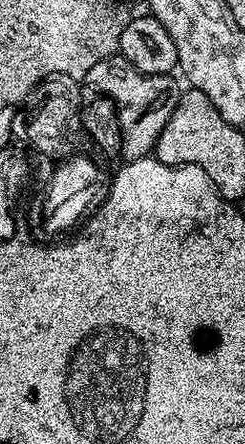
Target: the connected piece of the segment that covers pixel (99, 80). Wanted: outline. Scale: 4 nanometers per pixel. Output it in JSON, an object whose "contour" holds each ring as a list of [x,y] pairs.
{"contour":[[[114,56],[99,60],[91,72],[84,76],[86,83],[94,86],[98,95],[109,98],[115,104],[121,129],[120,157],[125,162],[148,158],[157,149],[157,141],[175,112],[177,99],[181,97],[182,87],[177,87],[176,77],[168,74],[144,74],[125,58]]]}

